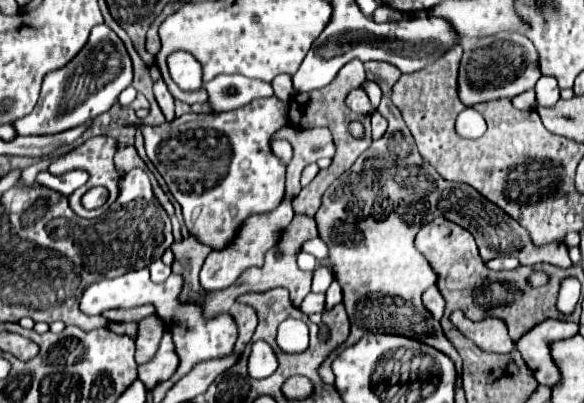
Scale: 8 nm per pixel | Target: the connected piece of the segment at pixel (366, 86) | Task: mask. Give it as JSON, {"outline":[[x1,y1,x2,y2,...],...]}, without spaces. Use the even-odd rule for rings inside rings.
{"outline":[[364,82,360,88,362,88,362,90,368,94,370,102,372,102,372,104,376,104,376,108,378,108,378,104,380,104,380,98,382,98,382,92,380,92,380,88,378,88,374,82]]}

